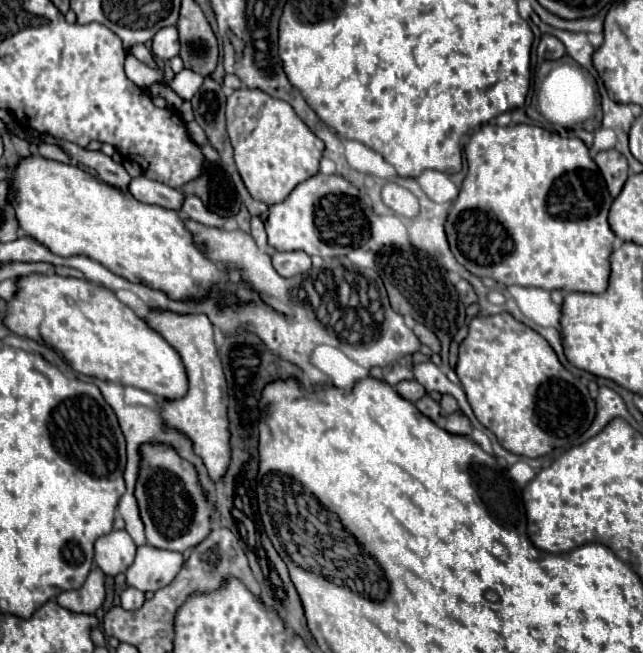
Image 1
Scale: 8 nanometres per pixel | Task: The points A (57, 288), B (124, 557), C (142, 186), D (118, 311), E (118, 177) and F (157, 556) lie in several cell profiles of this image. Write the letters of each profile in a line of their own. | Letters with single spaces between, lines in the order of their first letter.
A D
B
C
E
F

